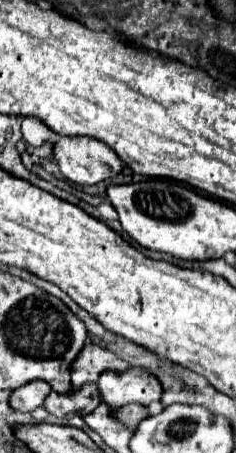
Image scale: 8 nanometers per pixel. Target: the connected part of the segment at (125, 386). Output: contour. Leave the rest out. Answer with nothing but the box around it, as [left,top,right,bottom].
[99,369,161,409]

